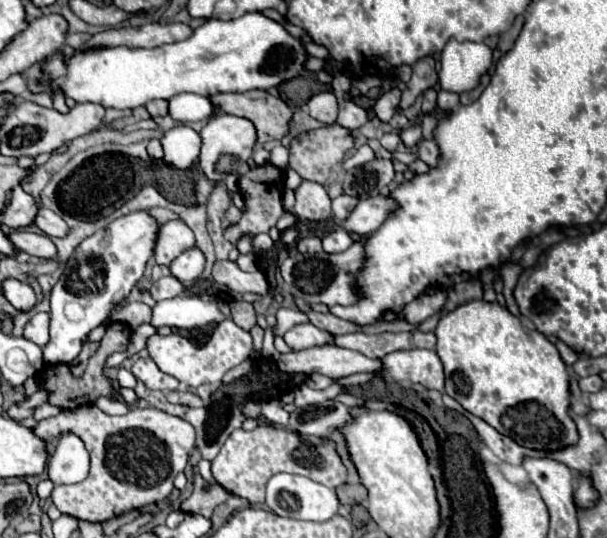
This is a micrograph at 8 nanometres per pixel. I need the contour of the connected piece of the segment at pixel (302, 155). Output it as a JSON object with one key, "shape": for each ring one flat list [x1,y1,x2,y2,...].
{"shape":[[338,123,320,127,320,129,312,129,312,131,304,131,304,133,296,135,292,139,292,143,290,143,290,149,288,149,290,151,288,169,294,169,302,179,326,185,330,169,334,165,338,165,344,159,344,153,348,149,352,149,352,147,354,147,352,131,346,129,346,127,342,127,342,125,338,125]]}

